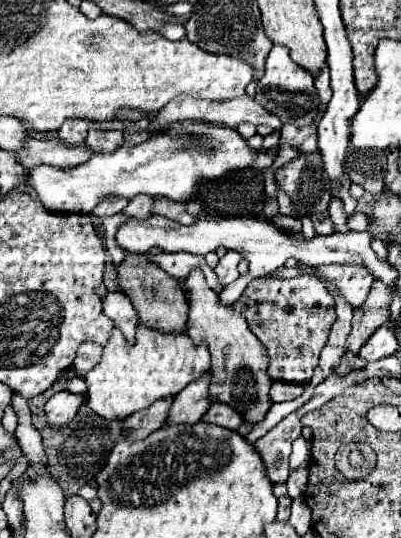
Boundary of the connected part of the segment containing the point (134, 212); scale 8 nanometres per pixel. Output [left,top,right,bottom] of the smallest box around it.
[126,196,154,218]

